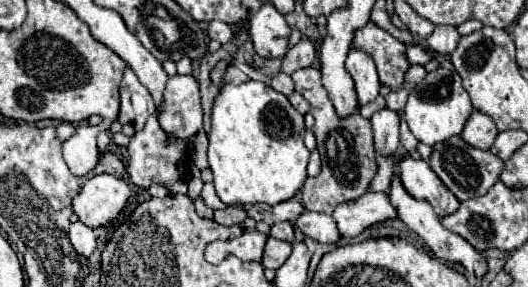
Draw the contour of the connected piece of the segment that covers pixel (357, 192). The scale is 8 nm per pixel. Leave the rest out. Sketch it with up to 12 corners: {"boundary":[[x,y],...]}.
{"boundary":[[321,69],[291,75],[311,103],[321,173],[301,203],[331,215],[359,199],[377,171],[373,129],[339,117]]}

